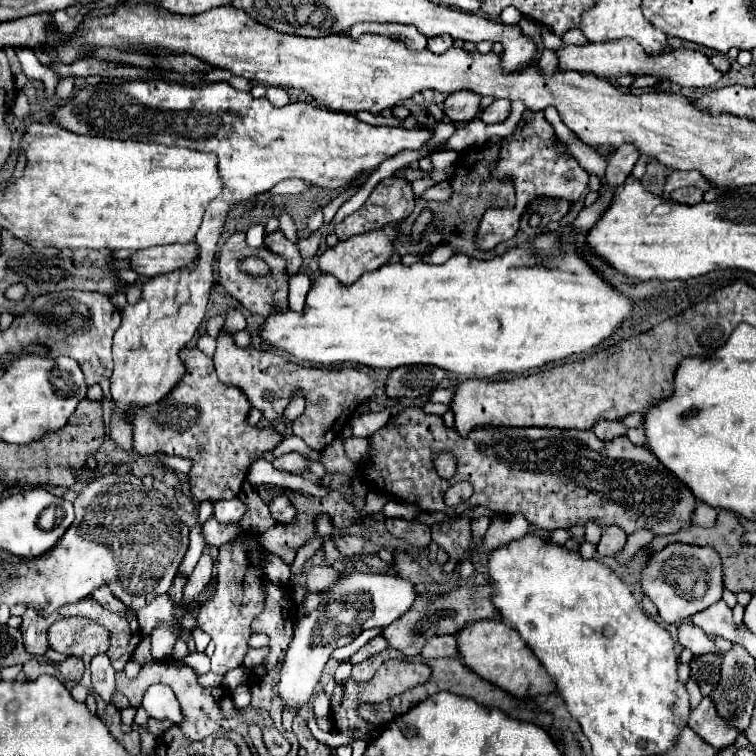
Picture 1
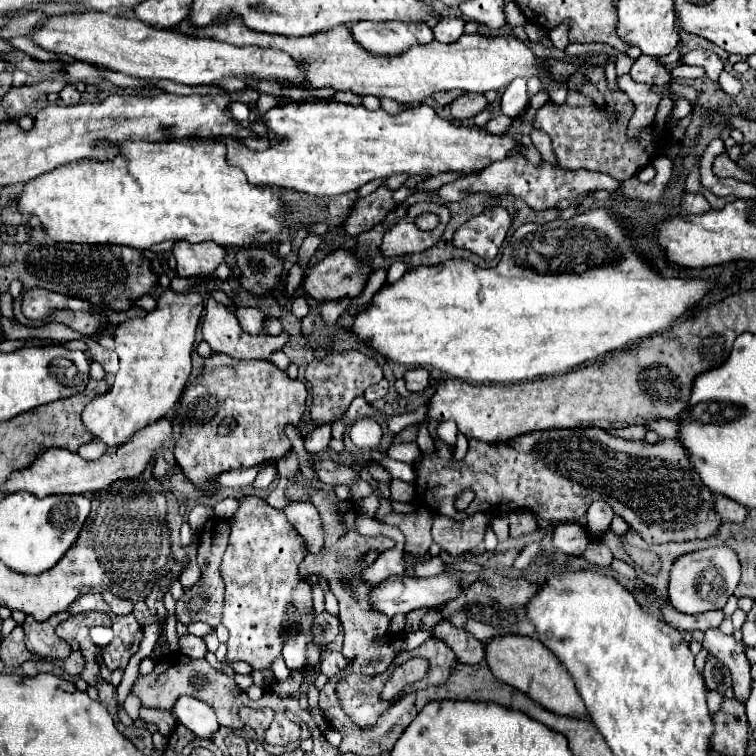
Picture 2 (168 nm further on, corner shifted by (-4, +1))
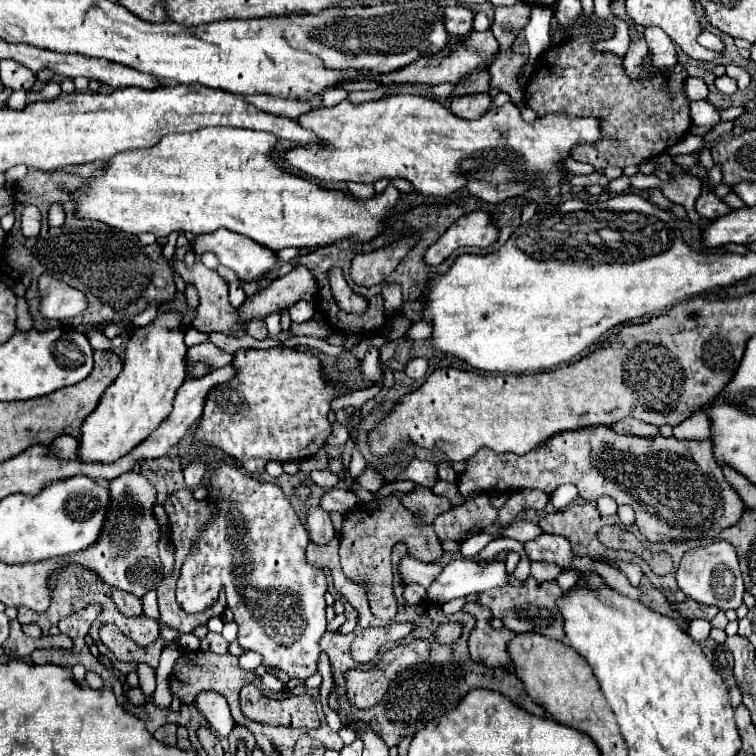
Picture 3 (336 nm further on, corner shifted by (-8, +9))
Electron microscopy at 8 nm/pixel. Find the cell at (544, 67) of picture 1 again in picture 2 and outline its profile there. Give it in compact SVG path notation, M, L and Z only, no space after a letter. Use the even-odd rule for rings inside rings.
M566 21L566 23L560 23L556 29L550 29L550 31L548 31L548 37L550 37L550 41L554 43L554 47L558 47L560 51L564 51L566 45L570 43L570 41L568 41L568 21Z

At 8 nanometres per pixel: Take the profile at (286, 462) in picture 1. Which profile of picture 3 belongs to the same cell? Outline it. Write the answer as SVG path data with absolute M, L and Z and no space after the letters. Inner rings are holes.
M366 467L358 477L356 477L356 483L360 485L360 487L364 487L364 489L368 489L370 493L374 493L374 491L378 491L380 487L382 487L382 475L376 471L376 469L372 469L372 467Z

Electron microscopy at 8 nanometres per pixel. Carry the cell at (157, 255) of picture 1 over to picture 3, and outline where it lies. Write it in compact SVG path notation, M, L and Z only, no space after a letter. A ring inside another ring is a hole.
M228 229L198 235L190 249L194 255L202 255L206 251L214 253L218 261L224 267L230 267L242 281L258 279L276 263L276 255L270 249L264 249L262 245L256 245L256 241Z

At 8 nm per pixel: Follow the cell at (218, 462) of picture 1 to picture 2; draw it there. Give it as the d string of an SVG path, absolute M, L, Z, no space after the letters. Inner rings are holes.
M212 353L208 361L202 365L202 373L194 379L184 395L178 413L174 415L182 425L182 435L176 441L174 455L184 471L184 475L198 487L214 487L212 479L224 471L232 469L248 469L256 467L264 461L278 461L280 457L292 451L292 443L286 437L286 427L300 427L304 423L306 411L306 385L298 379L290 379L286 371L280 371L270 361L260 359L234 359L228 355Z

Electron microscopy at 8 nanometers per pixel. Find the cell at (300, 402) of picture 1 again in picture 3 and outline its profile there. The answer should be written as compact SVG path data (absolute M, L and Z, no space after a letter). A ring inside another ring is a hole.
M250 319L246 325L246 333L252 335L254 339L266 339L268 337L268 329L264 319Z

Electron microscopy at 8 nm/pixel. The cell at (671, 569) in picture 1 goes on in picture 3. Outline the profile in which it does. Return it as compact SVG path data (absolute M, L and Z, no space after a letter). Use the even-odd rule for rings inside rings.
M716 541L706 547L696 547L684 553L678 571L676 571L678 587L686 593L686 597L702 603L702 605L716 605L718 609L738 609L742 605L744 585L738 567L736 549L728 541Z

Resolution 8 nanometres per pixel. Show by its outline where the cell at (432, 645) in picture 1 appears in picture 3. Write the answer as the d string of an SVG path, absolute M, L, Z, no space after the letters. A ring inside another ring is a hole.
M476 601L474 603L466 603L462 607L464 613L470 613L474 615L476 619L476 625L470 633L470 639L468 639L468 651L470 651L470 657L476 661L476 663L484 663L488 667L506 667L510 665L510 657L506 653L506 647L508 647L508 641L516 635L508 629L492 629L488 625L488 619L492 617L482 605L478 605Z

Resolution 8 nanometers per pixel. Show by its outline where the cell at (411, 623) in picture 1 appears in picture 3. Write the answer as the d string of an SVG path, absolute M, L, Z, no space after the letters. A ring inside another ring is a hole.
M532 577L524 579L522 585L502 585L498 589L488 589L484 593L478 593L478 603L484 605L492 617L498 617L506 629L514 633L540 633L550 639L564 639L564 629L562 629L562 617L560 611L556 609L556 599L562 597L564 591L558 587L556 581L544 581L538 583Z

